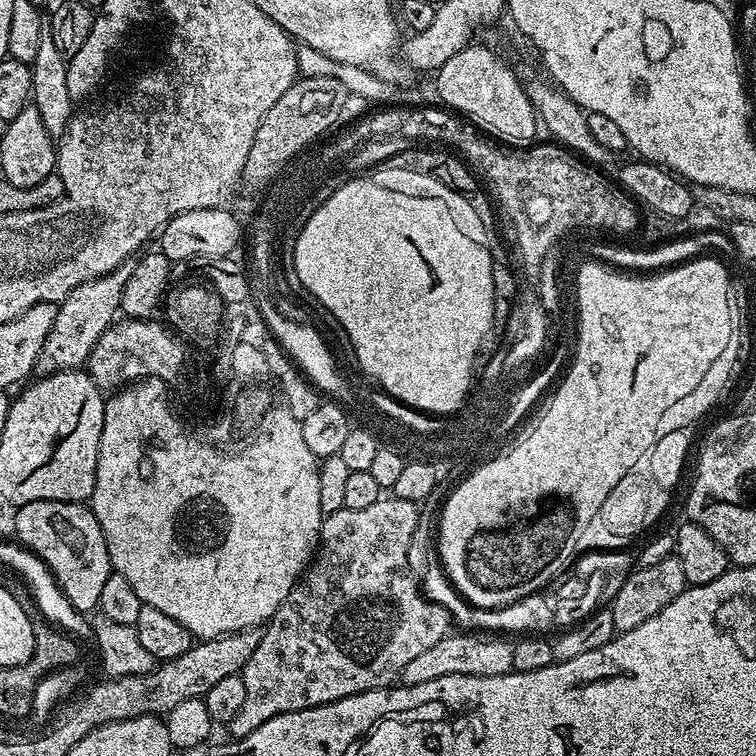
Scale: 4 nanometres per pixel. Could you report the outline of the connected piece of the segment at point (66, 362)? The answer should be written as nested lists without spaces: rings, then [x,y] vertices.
[[[131,263],[120,264],[113,272],[94,278],[90,282],[82,282],[65,300],[60,301],[57,318],[54,319],[40,357],[37,358],[35,371],[41,377],[50,376],[54,372],[80,370],[87,365],[88,355],[94,350],[98,338],[102,338],[104,331],[111,328],[117,319],[122,290],[126,287],[126,278],[130,278],[131,269]]]

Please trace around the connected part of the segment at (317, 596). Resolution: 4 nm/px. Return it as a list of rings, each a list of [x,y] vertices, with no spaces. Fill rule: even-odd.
[[[389,495],[363,510],[343,507],[321,519],[316,555],[268,621],[262,631],[262,642],[258,642],[254,654],[250,654],[250,662],[246,662],[242,673],[246,702],[242,702],[242,710],[236,716],[226,721],[232,740],[246,738],[246,734],[258,730],[270,718],[278,718],[278,714],[310,710],[347,696],[389,687],[407,663],[414,662],[418,654],[449,635],[446,610],[425,598],[417,573],[414,568],[412,572],[408,561],[408,547],[420,520],[420,510],[414,502]]]

